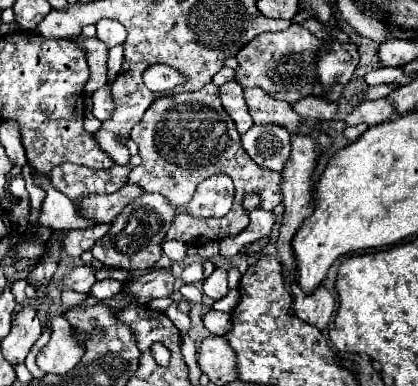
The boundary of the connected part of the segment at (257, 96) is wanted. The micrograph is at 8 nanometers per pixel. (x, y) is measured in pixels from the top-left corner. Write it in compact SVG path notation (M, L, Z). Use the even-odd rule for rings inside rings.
M260 88L244 90L244 98L254 124L278 124L284 126L290 134L298 134L302 118L292 110L288 102L274 100Z

